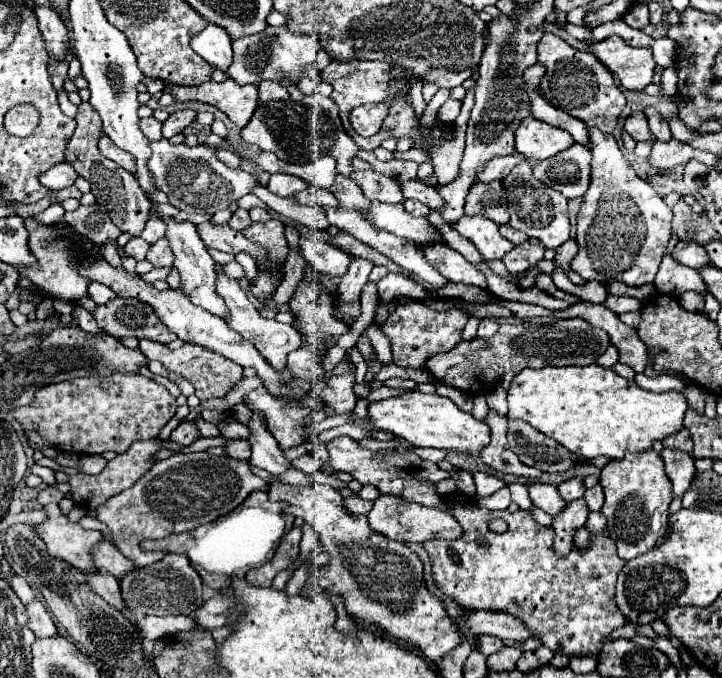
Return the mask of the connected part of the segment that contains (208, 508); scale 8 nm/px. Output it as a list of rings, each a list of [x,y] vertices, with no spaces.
[[[208,452],[172,454],[166,460],[158,460],[132,488],[100,504],[96,512],[98,520],[110,528],[116,548],[140,568],[166,556],[166,552],[144,552],[140,548],[142,540],[194,530],[232,512],[250,492],[266,488],[268,484],[252,474],[248,462]]]

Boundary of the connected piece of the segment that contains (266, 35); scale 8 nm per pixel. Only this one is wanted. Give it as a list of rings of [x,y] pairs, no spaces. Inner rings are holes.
[[[268,26],[260,34],[232,42],[232,48],[234,48],[234,62],[228,68],[228,76],[234,78],[238,84],[258,84],[260,80],[278,80],[278,70],[288,74],[288,80],[284,84],[294,84],[296,80],[300,80],[302,70],[316,60],[320,42],[316,40],[316,36],[292,34],[288,26],[280,28]]]

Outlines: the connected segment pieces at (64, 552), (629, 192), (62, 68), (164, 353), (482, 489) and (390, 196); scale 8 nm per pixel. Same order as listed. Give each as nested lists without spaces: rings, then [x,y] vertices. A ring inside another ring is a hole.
[[[48,504],[44,510],[50,518],[36,526],[36,532],[46,542],[48,554],[72,564],[84,574],[96,572],[92,548],[102,540],[102,534],[98,530],[84,530],[80,524],[70,522],[60,514],[58,504]]]
[[[588,128],[592,150],[592,182],[578,212],[578,254],[570,268],[584,280],[606,282],[610,278],[626,286],[654,282],[660,260],[670,240],[672,208],[658,192],[636,176],[630,162],[618,148],[614,136]]]
[[[50,60],[50,76],[52,76],[52,84],[58,92],[64,90],[64,80],[68,78],[68,62],[56,62]]]
[[[144,338],[144,340],[140,340],[140,350],[152,360],[160,360],[164,364],[164,368],[168,368],[170,372],[176,372],[182,378],[186,378],[188,382],[192,382],[192,386],[196,388],[196,396],[202,402],[210,400],[210,398],[224,398],[232,390],[232,384],[242,380],[242,368],[236,362],[232,362],[208,348],[202,348],[198,344],[184,344],[178,350],[170,350],[164,344]]]
[[[476,472],[474,484],[476,484],[478,496],[488,496],[488,494],[494,494],[496,490],[500,490],[504,486],[504,480],[500,480],[488,472]]]
[[[374,170],[354,172],[350,178],[354,180],[356,186],[360,186],[360,190],[364,192],[364,196],[368,200],[380,200],[380,202],[392,202],[392,204],[402,202],[402,192],[400,192],[398,180],[376,174]]]

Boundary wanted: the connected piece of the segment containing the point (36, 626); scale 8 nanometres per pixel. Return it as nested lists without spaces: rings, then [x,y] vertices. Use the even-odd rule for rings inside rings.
[[[34,600],[30,606],[26,606],[26,612],[30,616],[28,626],[34,630],[36,638],[52,638],[58,636],[58,630],[50,618],[50,612],[44,608],[40,600]]]

